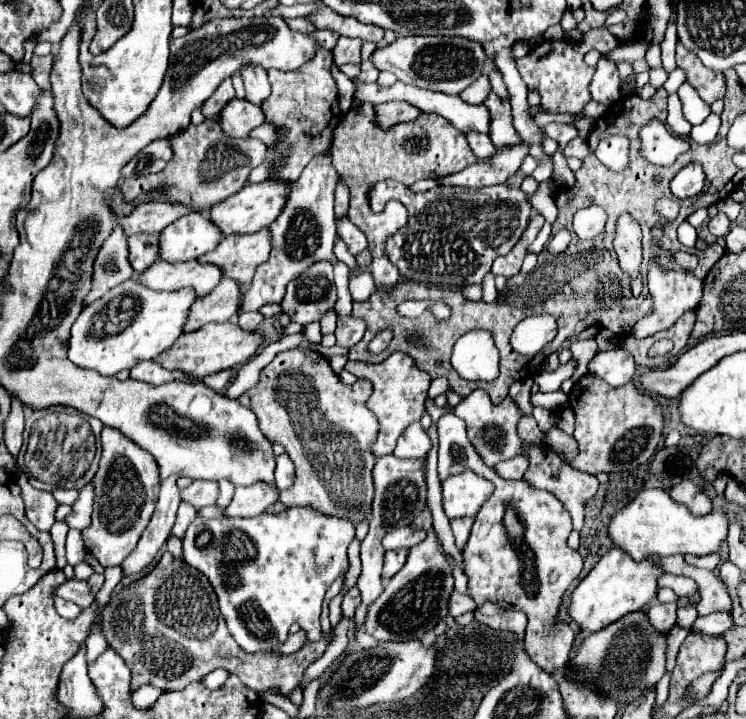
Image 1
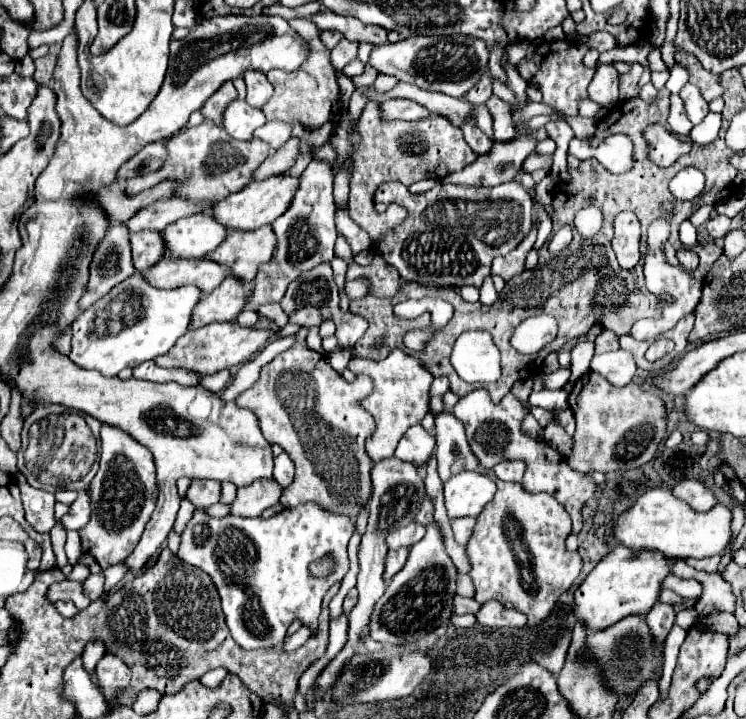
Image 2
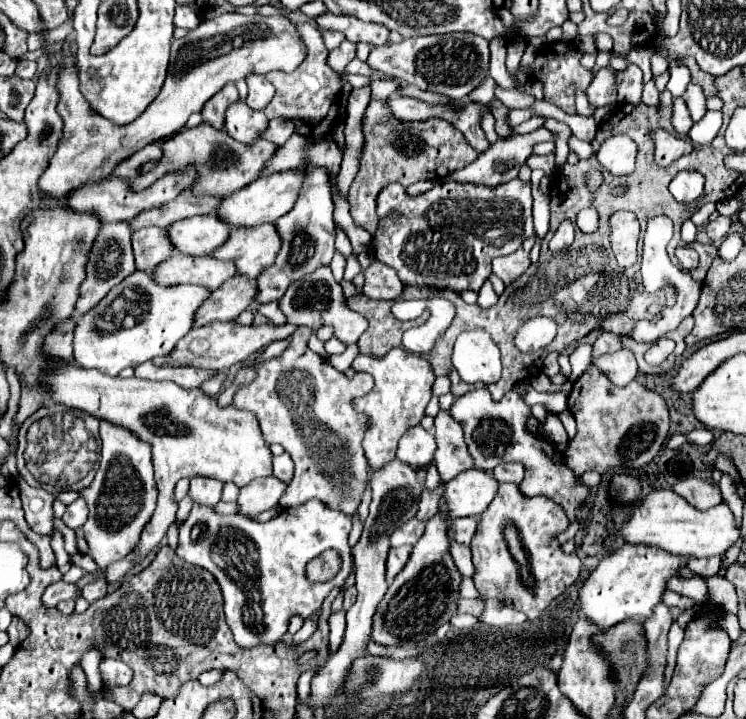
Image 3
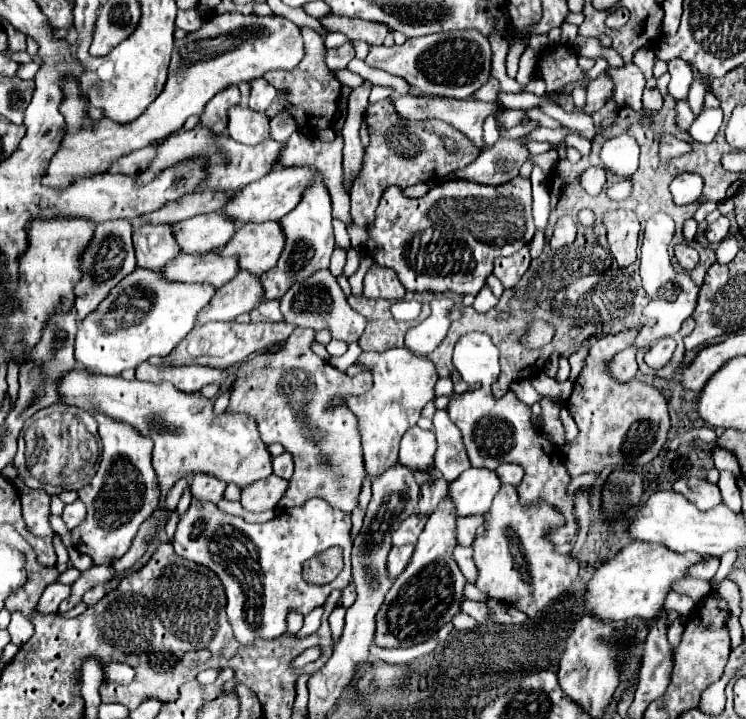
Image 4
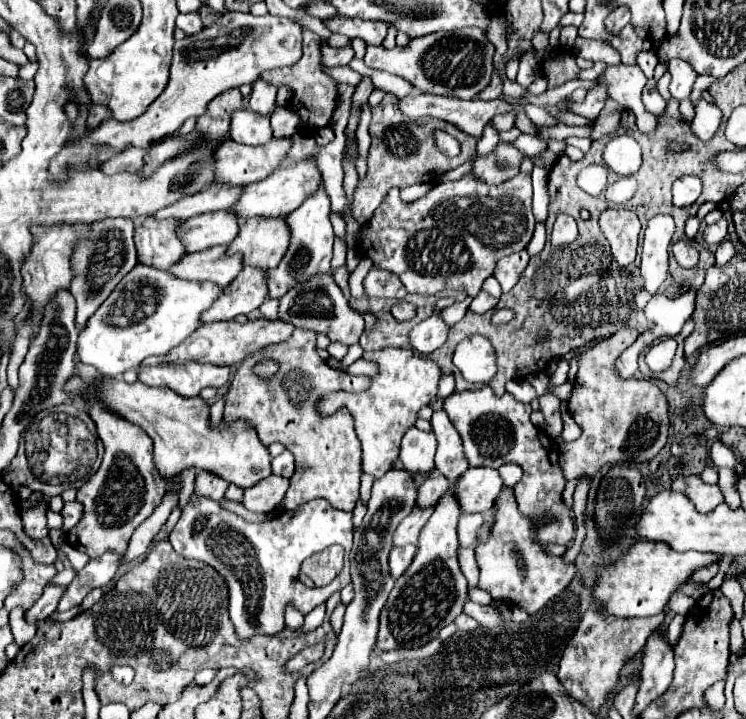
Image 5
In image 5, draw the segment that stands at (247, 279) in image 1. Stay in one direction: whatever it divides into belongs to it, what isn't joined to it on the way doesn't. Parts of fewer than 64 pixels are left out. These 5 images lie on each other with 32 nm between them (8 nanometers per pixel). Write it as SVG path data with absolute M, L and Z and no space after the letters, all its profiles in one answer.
M286 216L280 218L248 218L242 222L238 238L228 246L230 252L240 252L244 264L274 268L284 258L290 246L290 226Z

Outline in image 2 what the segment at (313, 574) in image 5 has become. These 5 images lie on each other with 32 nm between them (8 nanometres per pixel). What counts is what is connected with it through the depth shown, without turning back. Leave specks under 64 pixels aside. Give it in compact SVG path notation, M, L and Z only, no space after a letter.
M324 556L322 560L316 560L310 564L310 572L314 574L314 578L326 578L330 570L334 570L334 558L330 556Z

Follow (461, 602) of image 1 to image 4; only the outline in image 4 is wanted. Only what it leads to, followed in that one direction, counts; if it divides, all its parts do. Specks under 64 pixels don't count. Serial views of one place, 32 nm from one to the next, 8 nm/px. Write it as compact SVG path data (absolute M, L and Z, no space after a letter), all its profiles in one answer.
M466 600L464 604L462 604L462 612L464 614L468 614L468 616L472 616L472 618L476 618L480 624L494 624L494 622L490 622L488 620L488 606L486 604L482 604L482 602L472 602L472 600Z

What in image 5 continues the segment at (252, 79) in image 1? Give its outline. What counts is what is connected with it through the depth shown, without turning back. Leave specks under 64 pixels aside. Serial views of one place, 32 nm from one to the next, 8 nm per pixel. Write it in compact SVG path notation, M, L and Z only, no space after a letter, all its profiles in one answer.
M256 80L250 94L250 108L262 116L270 116L276 108L276 88L270 82Z

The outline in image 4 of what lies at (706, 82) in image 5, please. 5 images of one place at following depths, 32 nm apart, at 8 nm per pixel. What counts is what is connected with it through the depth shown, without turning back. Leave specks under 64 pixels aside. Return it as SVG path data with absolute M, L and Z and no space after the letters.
M694 80L692 86L690 86L690 94L688 94L688 98L686 98L686 100L690 102L694 114L698 114L698 112L700 112L700 106L702 106L702 102L696 102L696 98L702 98L704 92L706 92L706 84L704 84L704 80Z

